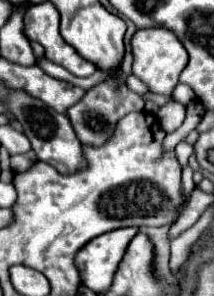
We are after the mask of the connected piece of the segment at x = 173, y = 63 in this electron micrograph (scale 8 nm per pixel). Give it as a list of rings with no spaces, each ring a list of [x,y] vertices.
[[[143,28],[137,30],[131,38],[131,46],[133,46],[133,74],[137,78],[141,78],[149,90],[153,94],[165,94],[169,96],[173,92],[173,88],[179,82],[179,74],[183,72],[183,68],[187,66],[187,50],[185,46],[179,42],[179,38],[175,38],[175,34],[171,34],[171,30],[167,28]]]

